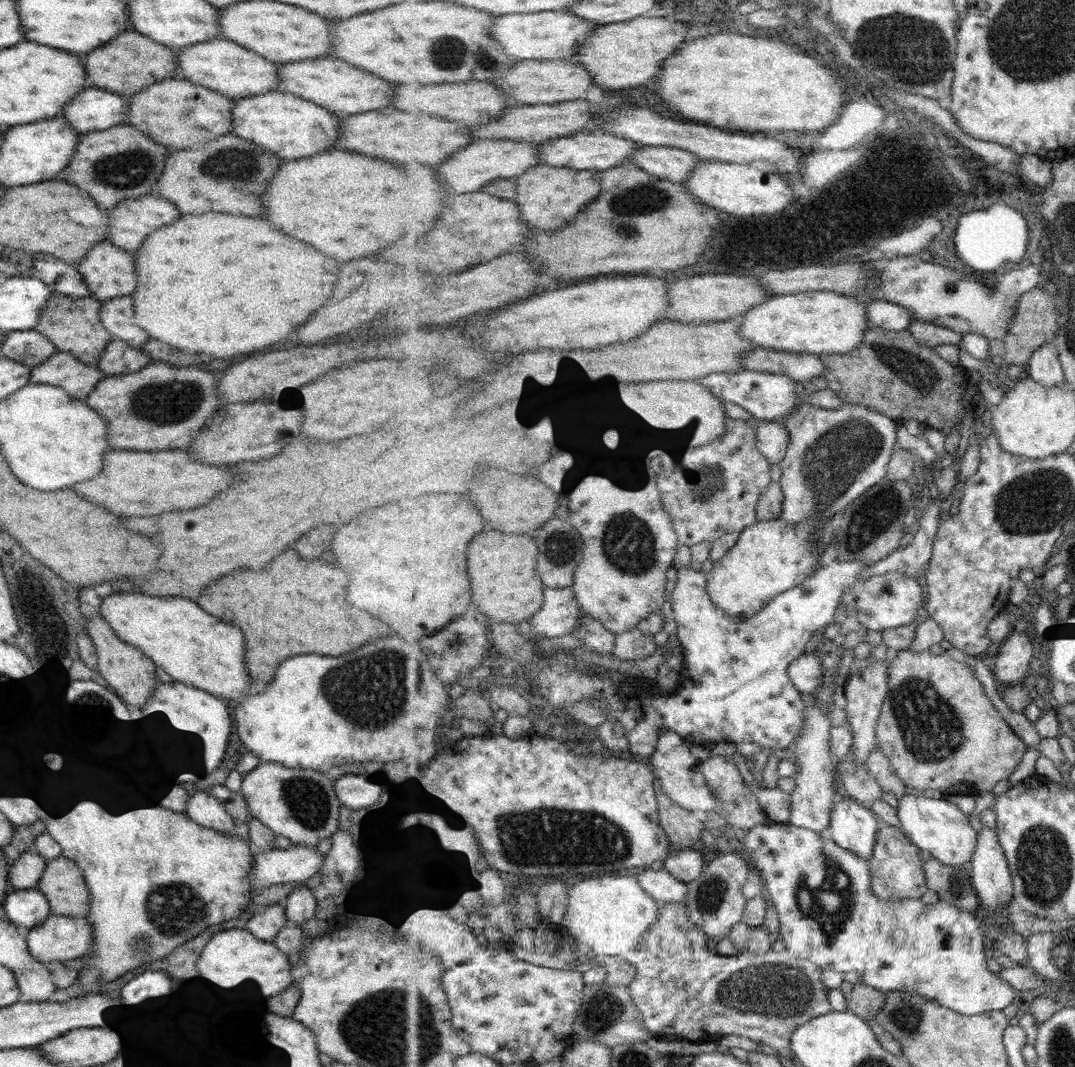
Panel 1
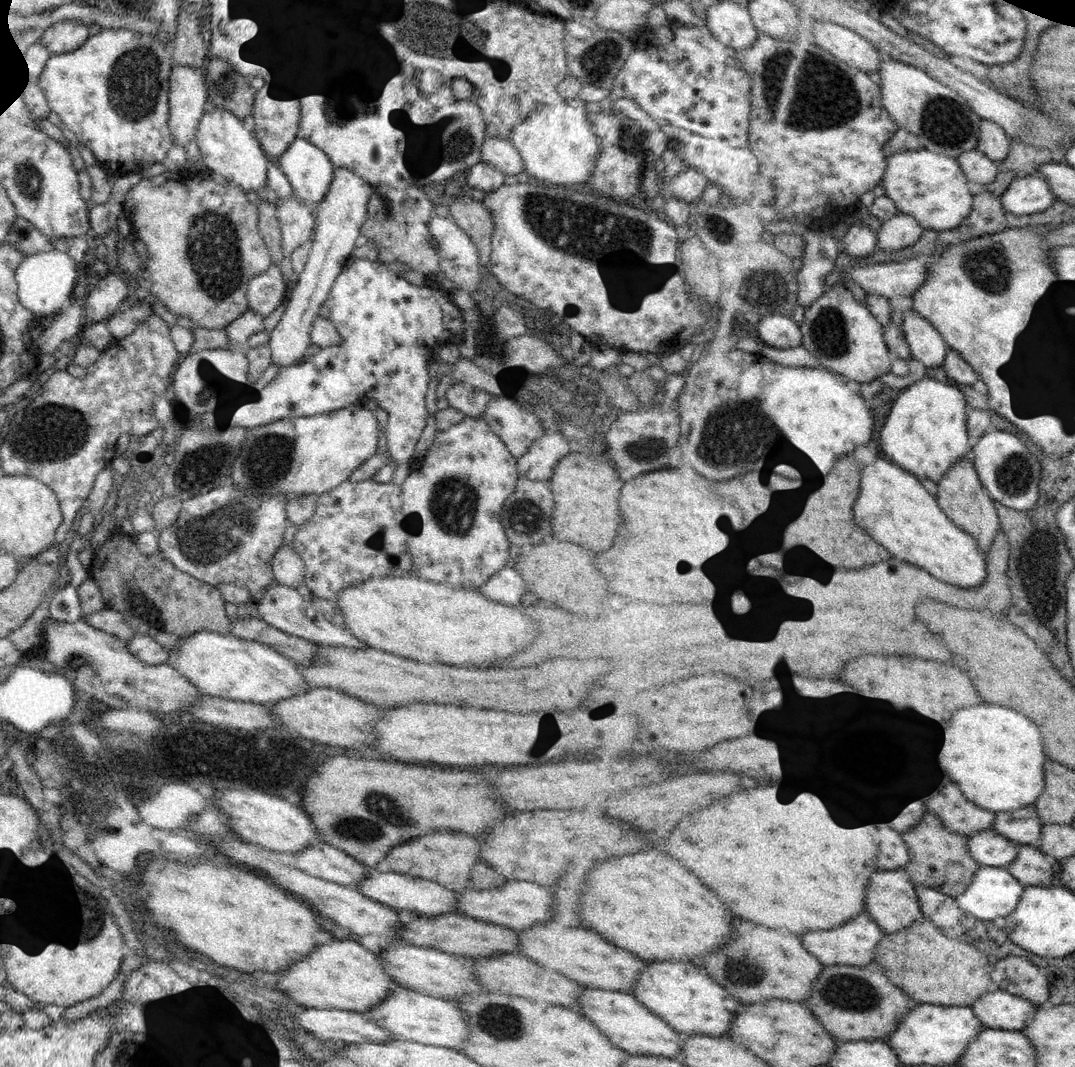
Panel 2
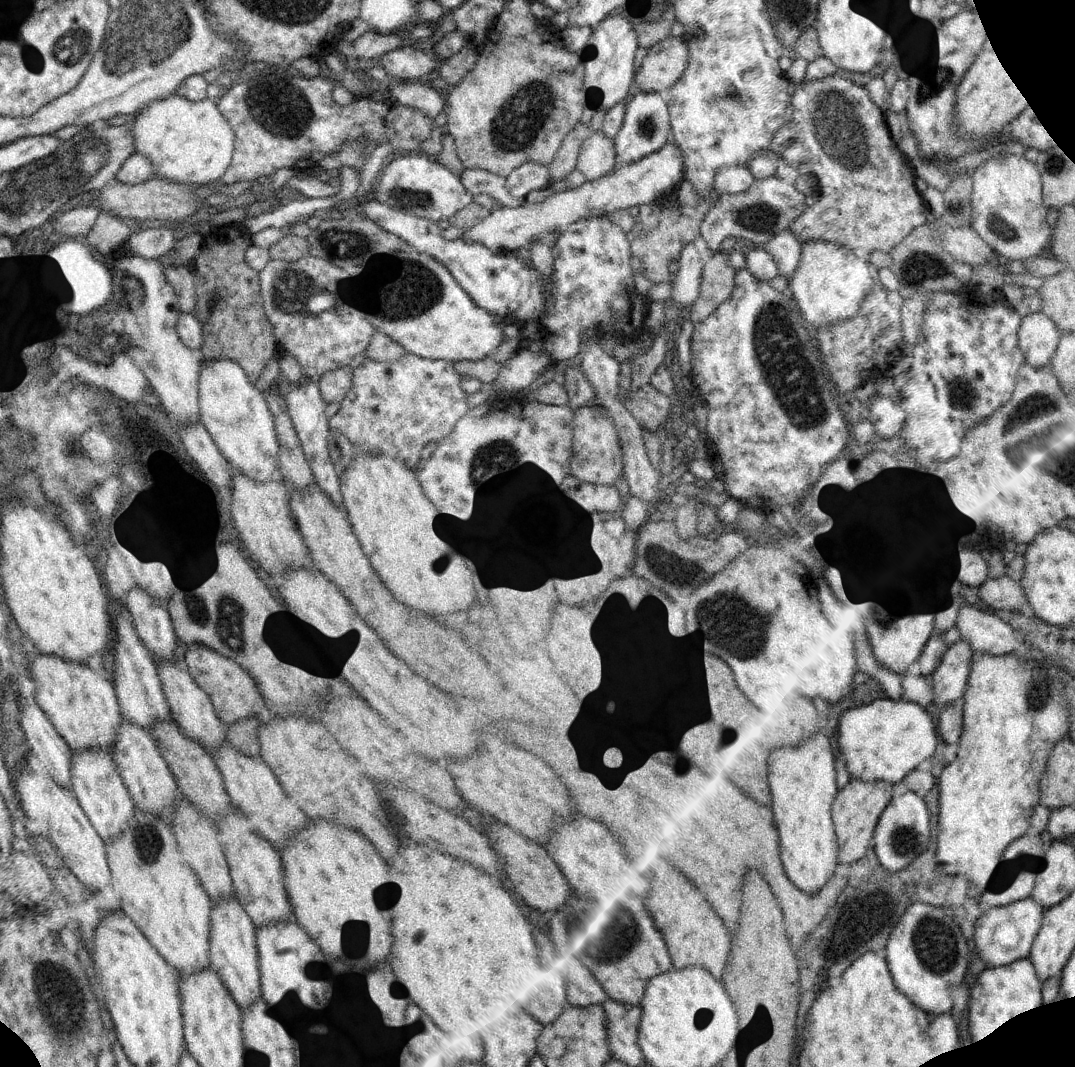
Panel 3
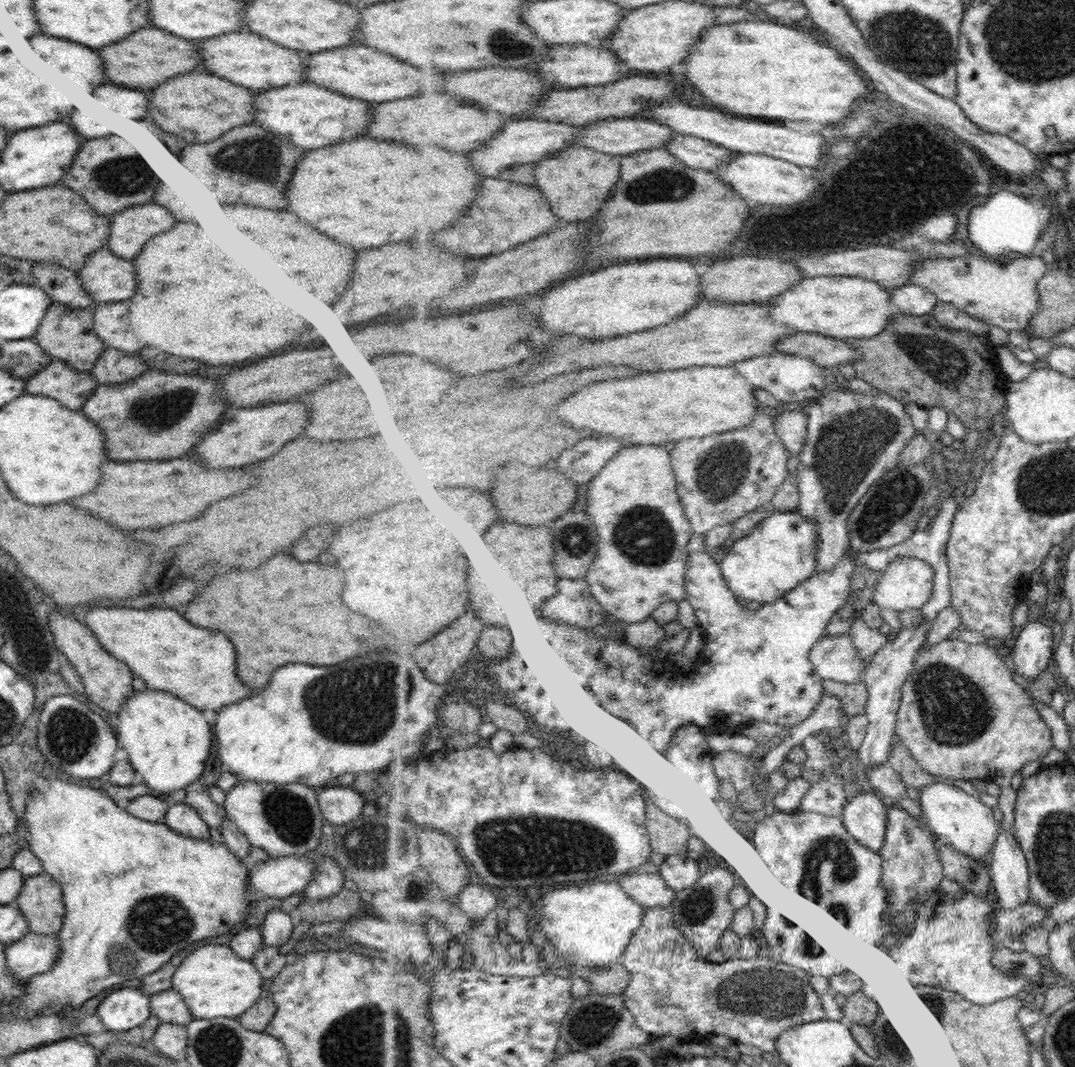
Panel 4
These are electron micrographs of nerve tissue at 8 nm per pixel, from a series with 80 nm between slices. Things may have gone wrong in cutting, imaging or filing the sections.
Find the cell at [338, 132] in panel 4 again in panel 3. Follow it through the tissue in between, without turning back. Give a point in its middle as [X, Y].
[291, 963]

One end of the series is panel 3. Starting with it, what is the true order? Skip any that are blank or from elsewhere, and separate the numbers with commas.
3, 2, 1, 4

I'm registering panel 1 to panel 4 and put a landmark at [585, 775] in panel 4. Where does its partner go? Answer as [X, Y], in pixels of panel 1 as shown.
[596, 765]

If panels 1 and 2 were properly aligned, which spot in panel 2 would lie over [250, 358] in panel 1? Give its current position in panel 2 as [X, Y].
[769, 778]

